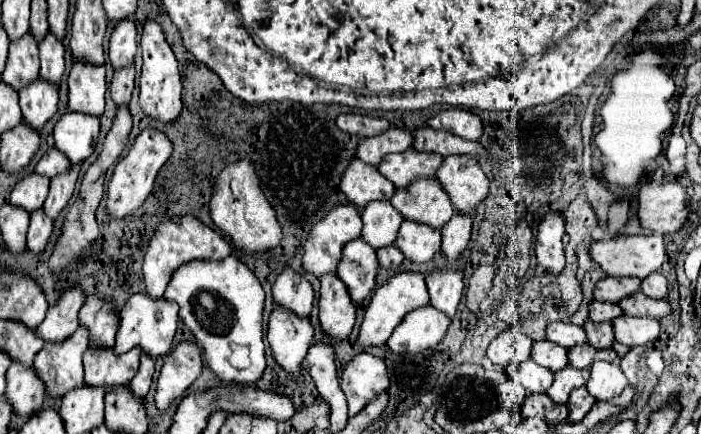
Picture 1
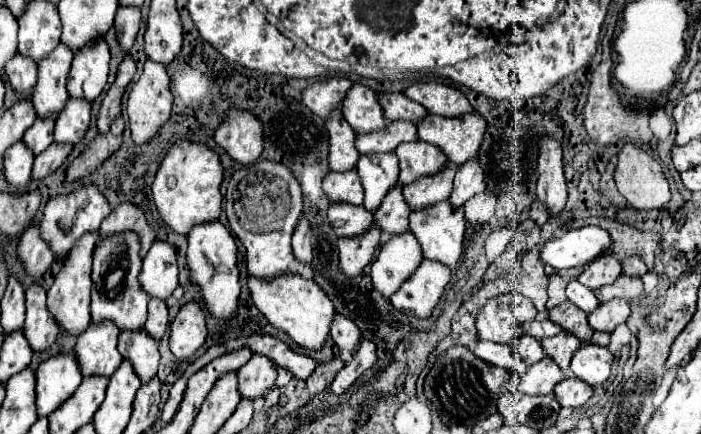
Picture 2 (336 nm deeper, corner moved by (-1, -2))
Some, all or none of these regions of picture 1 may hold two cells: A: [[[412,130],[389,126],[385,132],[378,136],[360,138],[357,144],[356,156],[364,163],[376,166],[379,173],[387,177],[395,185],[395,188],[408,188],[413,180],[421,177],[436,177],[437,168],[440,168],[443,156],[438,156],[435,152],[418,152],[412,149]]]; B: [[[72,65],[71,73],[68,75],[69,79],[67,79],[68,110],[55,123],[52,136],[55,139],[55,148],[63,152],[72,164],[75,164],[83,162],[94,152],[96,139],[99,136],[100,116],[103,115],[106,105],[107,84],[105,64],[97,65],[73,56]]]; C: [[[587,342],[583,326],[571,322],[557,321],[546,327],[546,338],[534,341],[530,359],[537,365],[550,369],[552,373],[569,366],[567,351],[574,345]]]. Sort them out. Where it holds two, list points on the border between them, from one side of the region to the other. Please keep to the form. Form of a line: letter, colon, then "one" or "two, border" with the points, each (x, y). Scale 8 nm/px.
A: two, border (411, 148), (399, 152), (391, 152), (376, 166)
B: two, border (68, 110), (90, 113), (99, 117)
C: two, border (546, 337), (548, 340), (568, 349)

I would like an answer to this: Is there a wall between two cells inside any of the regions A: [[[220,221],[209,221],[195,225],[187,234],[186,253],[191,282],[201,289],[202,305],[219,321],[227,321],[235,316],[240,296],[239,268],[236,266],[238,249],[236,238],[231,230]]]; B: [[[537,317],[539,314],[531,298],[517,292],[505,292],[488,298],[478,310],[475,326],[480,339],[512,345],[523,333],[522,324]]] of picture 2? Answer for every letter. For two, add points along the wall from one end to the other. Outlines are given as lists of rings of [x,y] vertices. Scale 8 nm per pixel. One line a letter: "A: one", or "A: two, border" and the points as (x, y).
A: one
B: one

